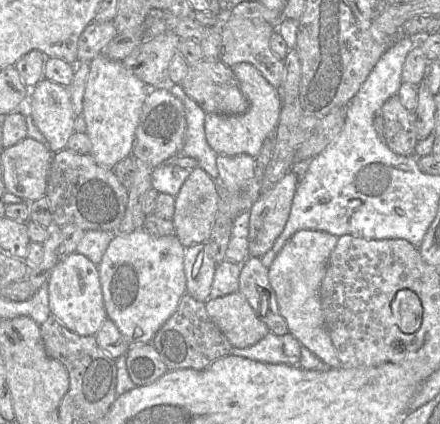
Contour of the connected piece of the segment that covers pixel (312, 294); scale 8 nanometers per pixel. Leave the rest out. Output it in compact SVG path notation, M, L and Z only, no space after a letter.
M299 230L285 243L268 270L280 314L286 320L289 332L331 368L341 365L326 329L320 289L337 241L337 236L325 231Z

